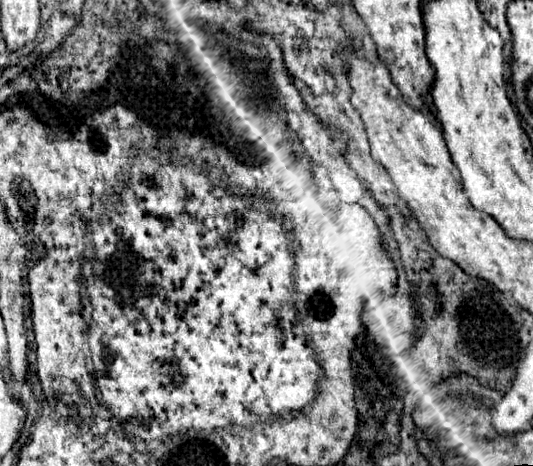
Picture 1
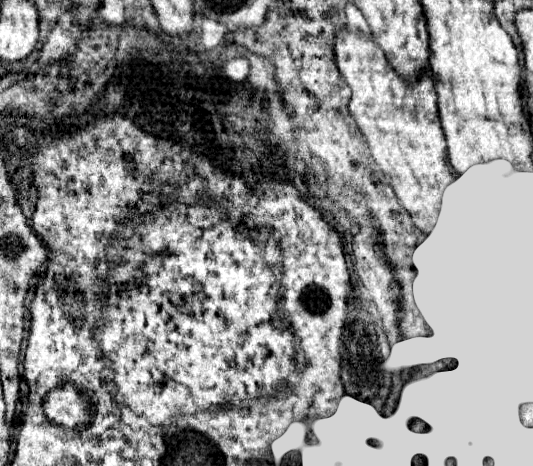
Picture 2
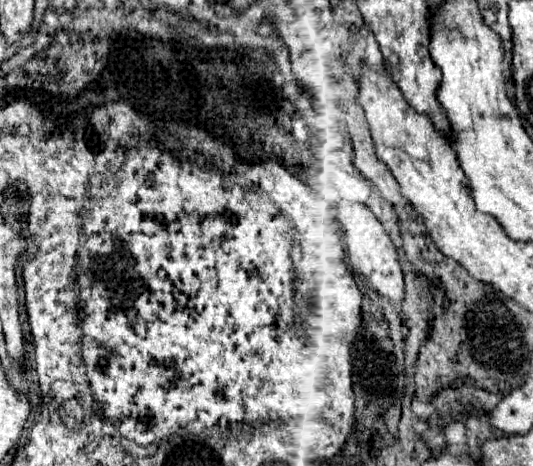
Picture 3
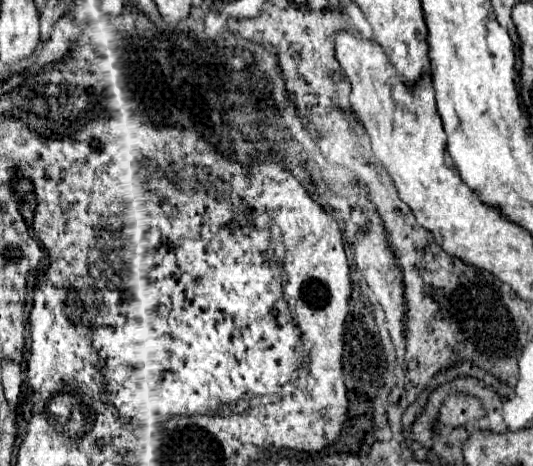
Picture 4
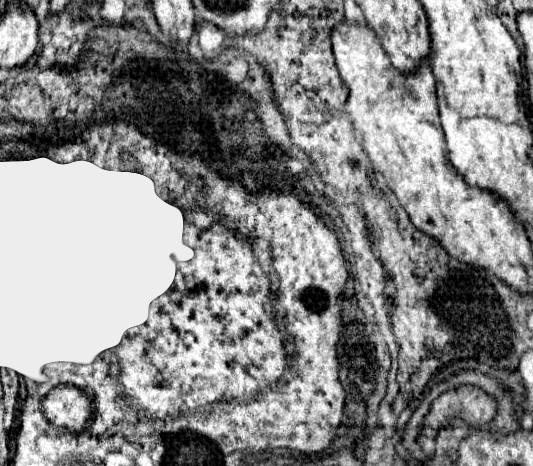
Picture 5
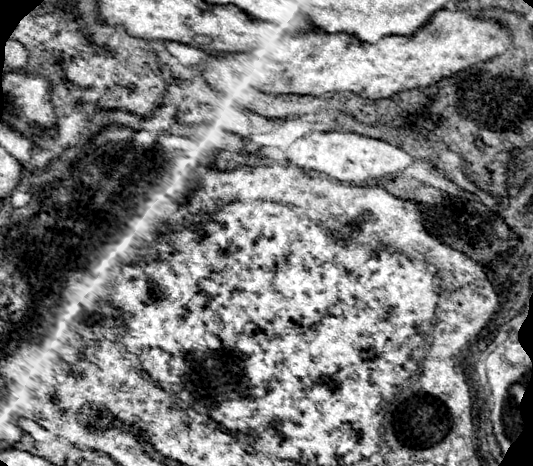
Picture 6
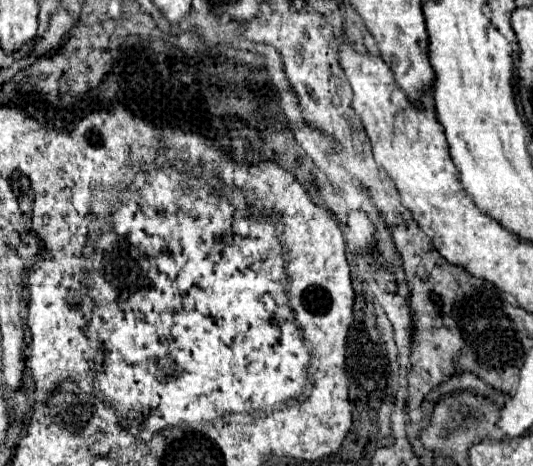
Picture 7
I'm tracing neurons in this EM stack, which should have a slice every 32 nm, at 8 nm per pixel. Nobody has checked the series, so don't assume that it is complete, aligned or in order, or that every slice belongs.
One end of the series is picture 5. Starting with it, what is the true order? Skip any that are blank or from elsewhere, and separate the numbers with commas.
5, 2, 4, 7, 1, 3, 6

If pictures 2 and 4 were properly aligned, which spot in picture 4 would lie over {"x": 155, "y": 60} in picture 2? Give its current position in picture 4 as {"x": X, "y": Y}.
{"x": 154, "y": 54}

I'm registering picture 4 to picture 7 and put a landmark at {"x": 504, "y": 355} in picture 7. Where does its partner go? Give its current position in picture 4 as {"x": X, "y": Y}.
{"x": 503, "y": 349}

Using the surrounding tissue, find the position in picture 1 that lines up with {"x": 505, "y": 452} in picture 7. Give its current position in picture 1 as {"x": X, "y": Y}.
{"x": 501, "y": 447}

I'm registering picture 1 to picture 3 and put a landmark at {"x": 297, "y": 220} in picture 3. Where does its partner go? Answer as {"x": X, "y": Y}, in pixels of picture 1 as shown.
{"x": 301, "y": 219}

